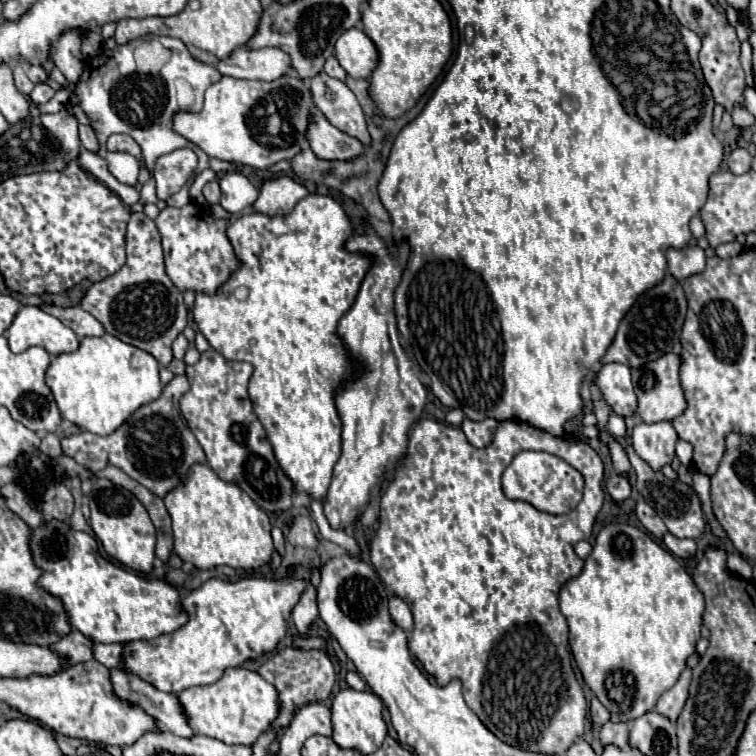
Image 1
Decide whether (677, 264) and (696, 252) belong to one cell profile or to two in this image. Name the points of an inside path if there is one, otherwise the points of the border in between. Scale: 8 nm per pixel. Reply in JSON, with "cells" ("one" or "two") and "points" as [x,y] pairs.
{"cells":"one","points":[[676,261]]}

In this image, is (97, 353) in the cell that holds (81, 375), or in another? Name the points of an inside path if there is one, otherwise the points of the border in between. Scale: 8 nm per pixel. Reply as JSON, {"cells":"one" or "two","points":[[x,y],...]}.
{"cells":"one","points":[[93,369]]}

